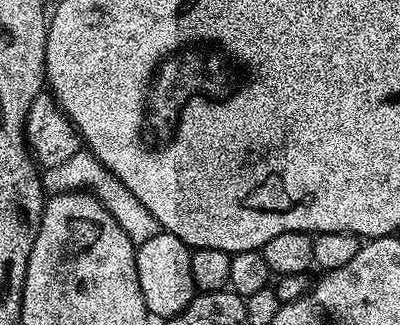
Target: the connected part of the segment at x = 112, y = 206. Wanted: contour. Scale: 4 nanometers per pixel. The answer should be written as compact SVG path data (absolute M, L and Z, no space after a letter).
M86 149L73 153L73 157L69 161L65 161L65 165L46 168L42 172L42 176L44 192L85 191L97 201L101 201L101 205L105 205L105 209L114 217L117 225L136 245L144 243L161 229L159 222L145 209L145 205L141 205L141 201L137 201L137 197L133 197L133 193L129 193L129 189L125 189L125 185L121 185L119 178L112 171L107 171L105 165L101 165L101 161L97 161L97 157Z

